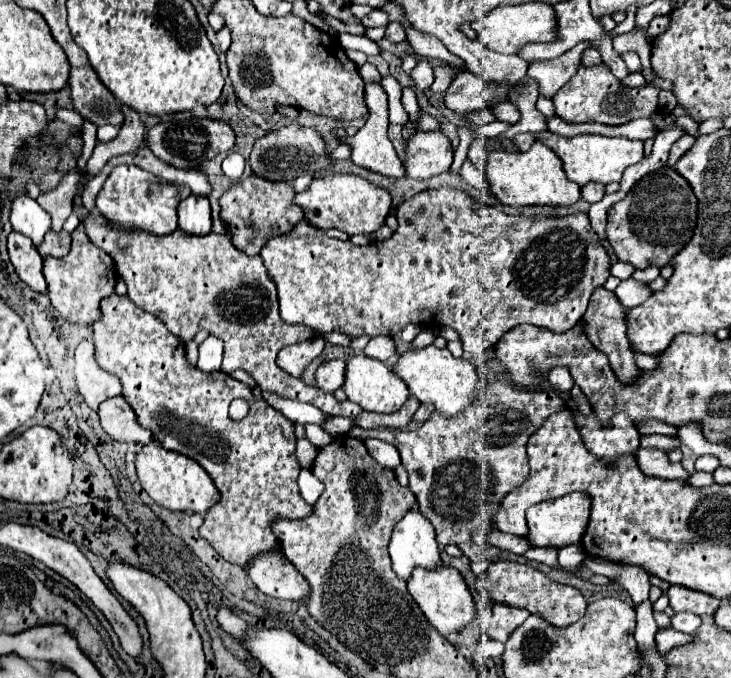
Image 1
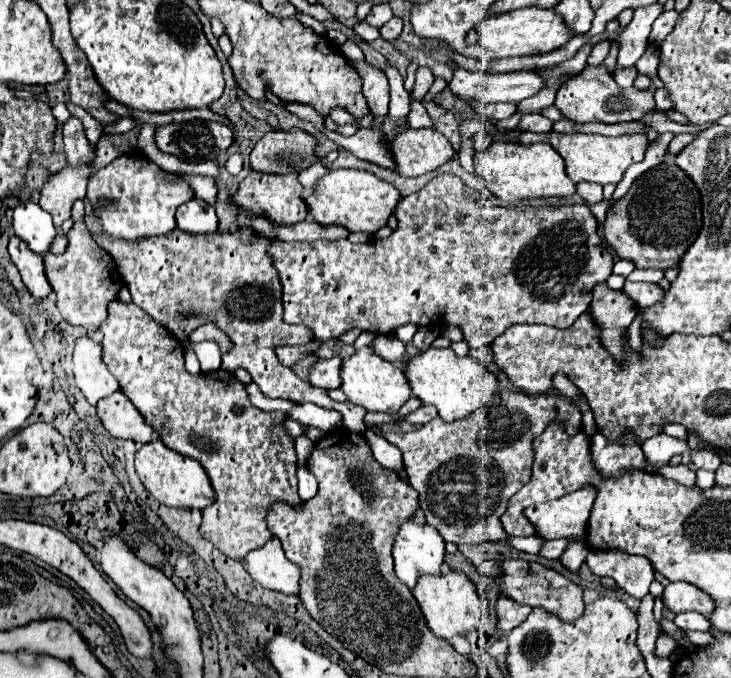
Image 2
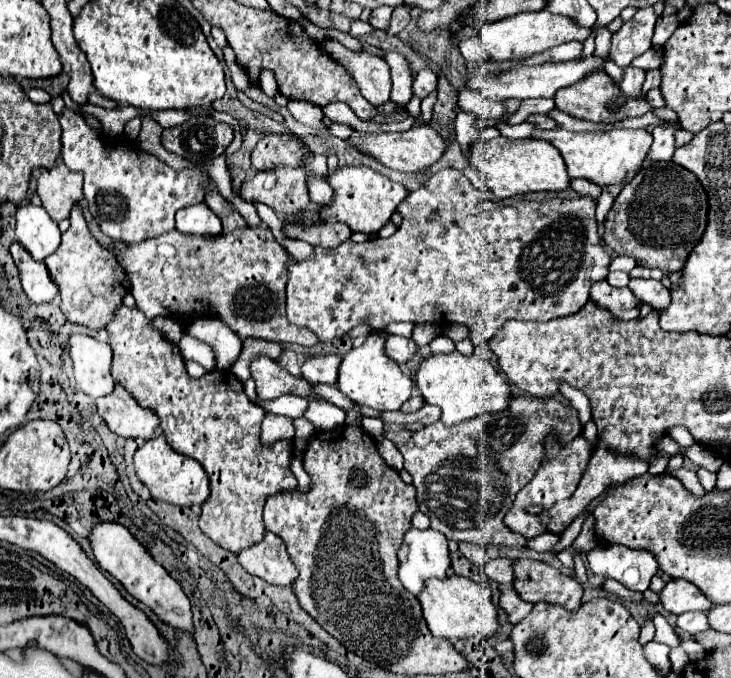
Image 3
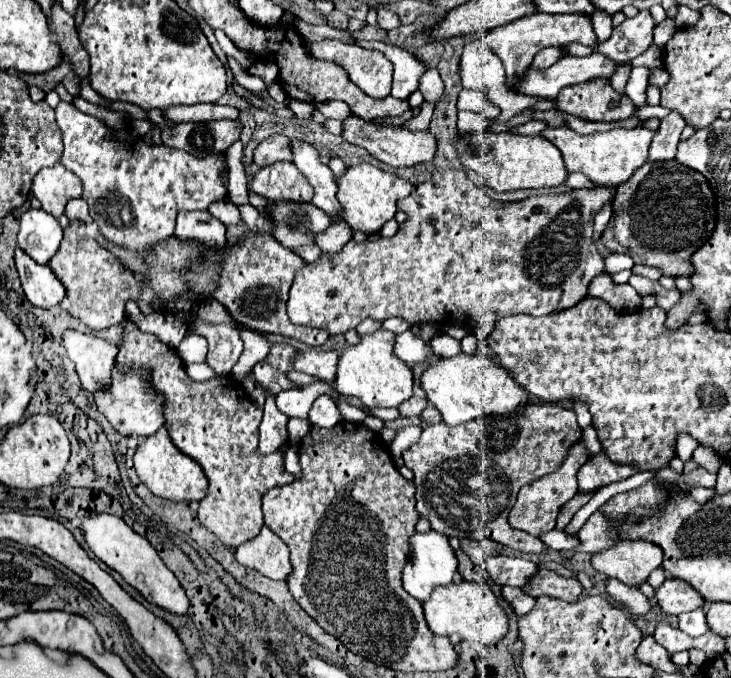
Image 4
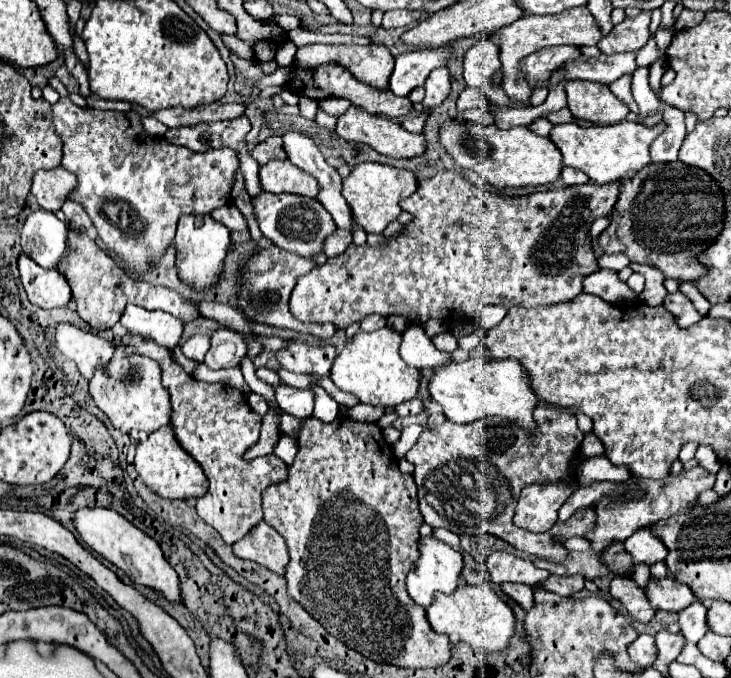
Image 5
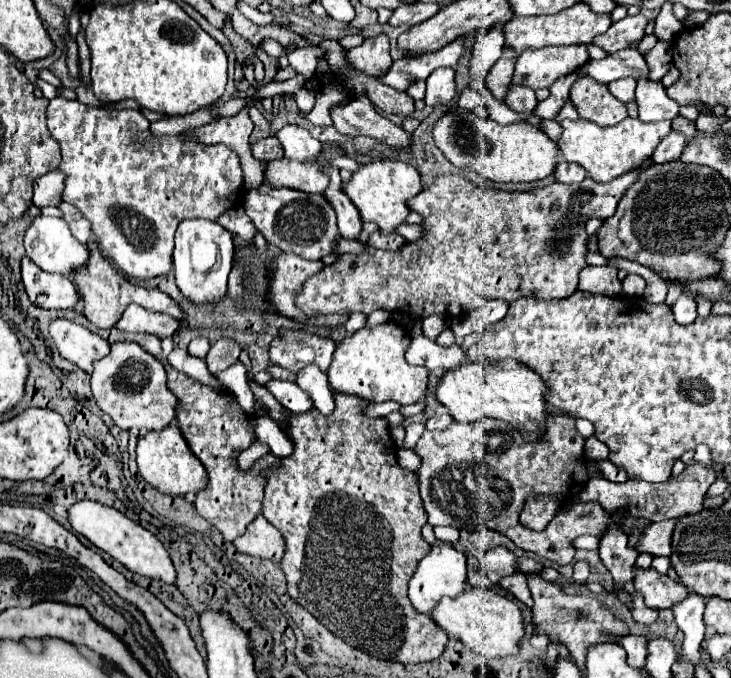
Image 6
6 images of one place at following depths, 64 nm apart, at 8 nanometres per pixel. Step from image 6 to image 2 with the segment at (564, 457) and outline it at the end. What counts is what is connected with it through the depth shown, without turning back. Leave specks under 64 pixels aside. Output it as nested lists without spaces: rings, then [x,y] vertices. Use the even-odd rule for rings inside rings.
[[[500,388],[496,396],[502,400],[500,406],[478,408],[452,424],[436,416],[412,432],[380,432],[380,436],[400,448],[404,470],[410,486],[418,492],[426,522],[440,532],[444,542],[504,542],[508,534],[500,524],[500,516],[510,496],[530,480],[532,440],[554,418],[566,422],[568,434],[576,434],[582,426],[580,410],[556,392],[530,396]]]

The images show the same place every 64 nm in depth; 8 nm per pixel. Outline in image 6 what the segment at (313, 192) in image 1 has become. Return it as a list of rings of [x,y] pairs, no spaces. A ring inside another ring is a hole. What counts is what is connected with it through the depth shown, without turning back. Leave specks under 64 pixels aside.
[[[376,160],[360,166],[342,186],[342,190],[358,208],[362,222],[374,222],[382,234],[390,234],[396,226],[404,224],[404,218],[410,214],[404,202],[422,190],[422,182],[420,174],[410,164],[394,160]]]

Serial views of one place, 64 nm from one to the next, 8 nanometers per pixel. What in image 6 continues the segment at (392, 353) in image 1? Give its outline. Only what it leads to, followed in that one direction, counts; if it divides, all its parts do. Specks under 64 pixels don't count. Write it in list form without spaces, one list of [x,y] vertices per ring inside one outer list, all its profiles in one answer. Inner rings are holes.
[[[414,334],[410,336],[410,346],[406,350],[406,362],[426,366],[436,376],[442,376],[448,368],[458,368],[460,364],[470,362],[470,358],[458,344],[452,348],[440,348],[424,334]]]

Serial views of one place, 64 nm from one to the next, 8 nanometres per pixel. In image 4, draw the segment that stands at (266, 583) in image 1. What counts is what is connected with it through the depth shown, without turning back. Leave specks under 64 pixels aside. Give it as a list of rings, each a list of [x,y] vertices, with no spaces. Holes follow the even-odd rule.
[[[268,526],[260,530],[260,536],[256,536],[256,540],[242,544],[234,552],[236,552],[236,560],[242,566],[258,570],[270,580],[284,582],[292,572],[288,546]]]

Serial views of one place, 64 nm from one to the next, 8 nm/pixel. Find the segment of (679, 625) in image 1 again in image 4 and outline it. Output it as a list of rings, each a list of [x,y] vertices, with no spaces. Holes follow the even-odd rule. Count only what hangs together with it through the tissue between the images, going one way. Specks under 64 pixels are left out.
[[[702,608],[698,610],[692,610],[688,614],[680,614],[680,630],[686,632],[688,636],[700,636],[700,634],[706,634],[710,628],[706,624],[706,612]]]

